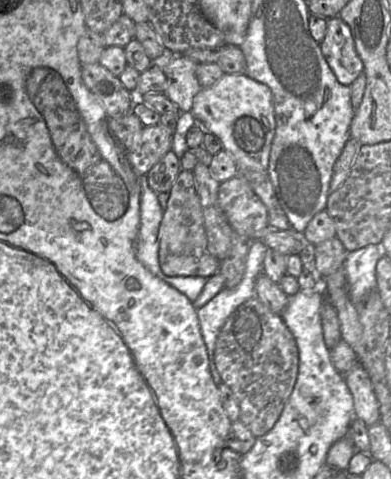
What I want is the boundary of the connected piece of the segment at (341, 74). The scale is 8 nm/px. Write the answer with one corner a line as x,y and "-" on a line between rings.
338,16
327,21
327,30
320,43
321,51
337,80
342,85
350,86
363,72
363,62
356,52
350,27

